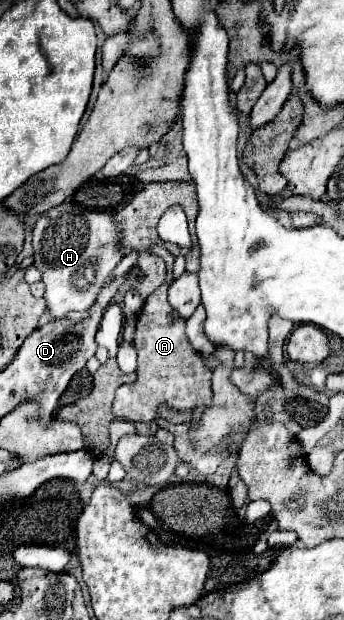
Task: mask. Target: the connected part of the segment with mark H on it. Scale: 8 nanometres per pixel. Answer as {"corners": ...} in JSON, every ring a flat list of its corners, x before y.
{"corners":[[63,203,59,207,49,209,37,219,33,227,33,257,35,257,33,265,43,273,43,283,45,283,43,299,53,319,63,319,69,311,85,311,95,303,101,283,121,261,119,249,115,247,117,241,119,241,119,233,115,231,111,211,87,211,77,203]]}

